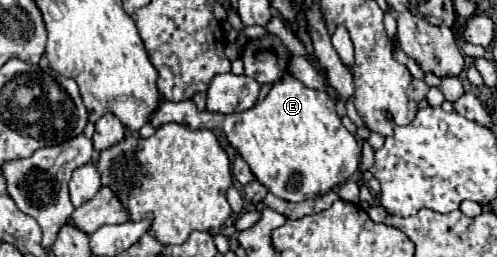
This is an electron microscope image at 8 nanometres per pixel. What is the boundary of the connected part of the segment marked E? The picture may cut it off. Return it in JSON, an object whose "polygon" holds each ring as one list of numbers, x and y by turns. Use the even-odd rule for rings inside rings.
{"polygon":[[286,76,282,82,276,82,260,104,240,114,198,112,192,100,160,100,160,106,150,114,150,122,154,128,168,122,180,124,188,130,220,128,250,166,256,180,264,184,268,192,288,202,318,198,338,184,344,184,360,166,360,146,342,126,330,96,326,92,306,88,294,76]]}

